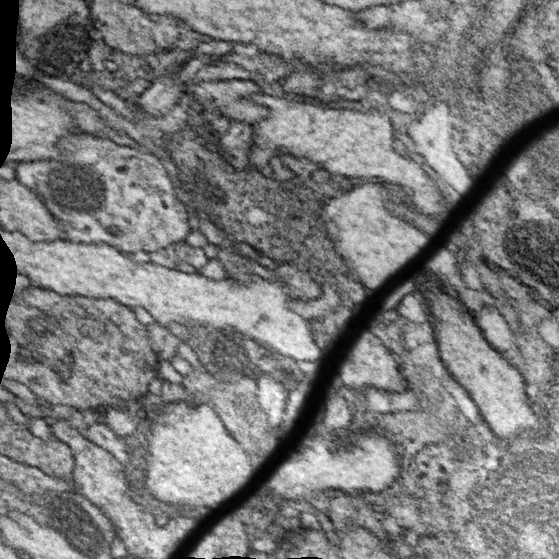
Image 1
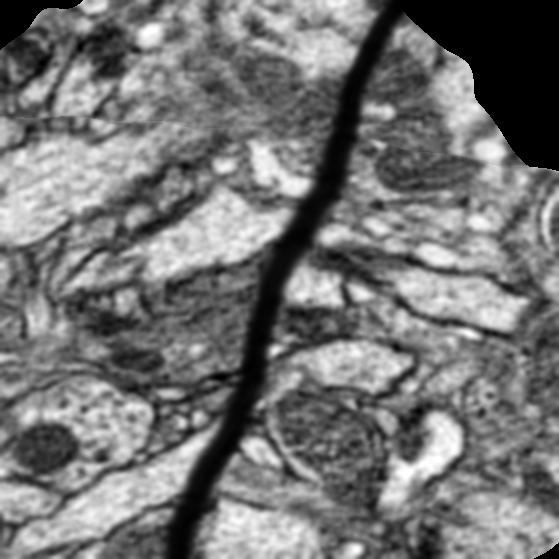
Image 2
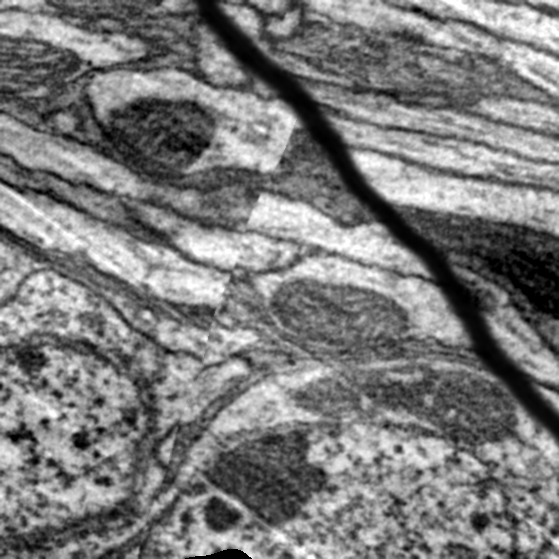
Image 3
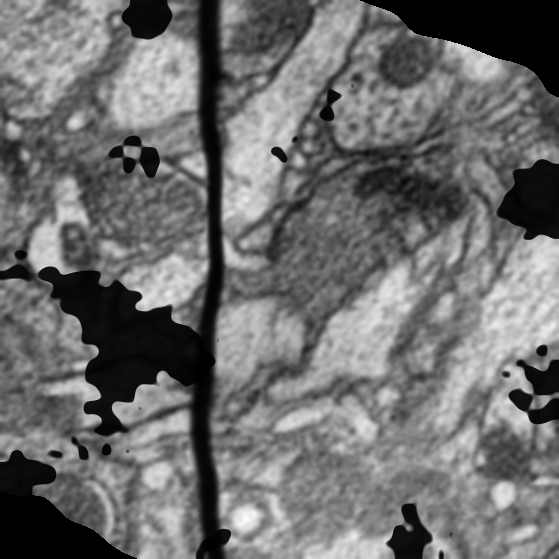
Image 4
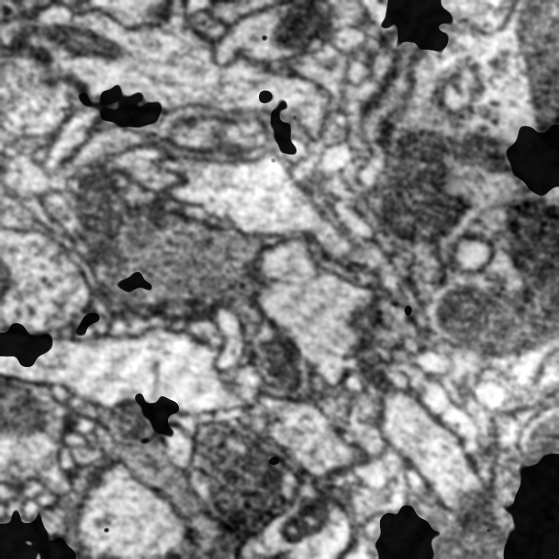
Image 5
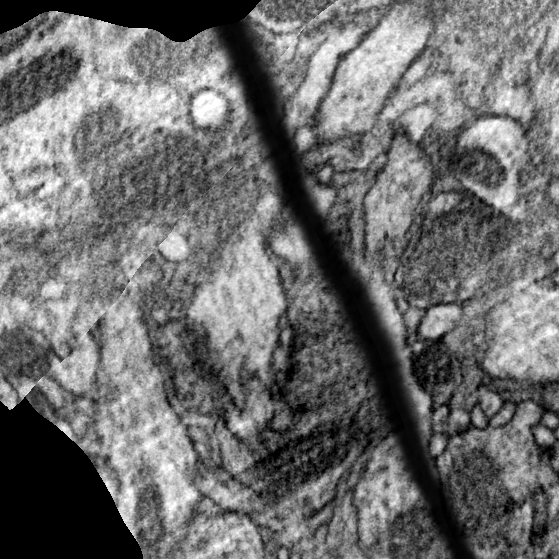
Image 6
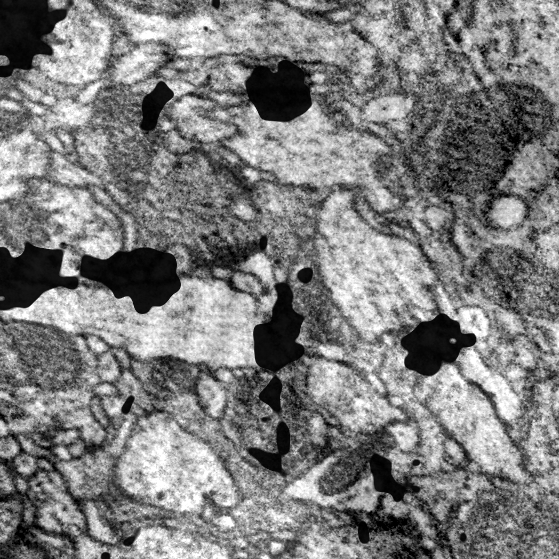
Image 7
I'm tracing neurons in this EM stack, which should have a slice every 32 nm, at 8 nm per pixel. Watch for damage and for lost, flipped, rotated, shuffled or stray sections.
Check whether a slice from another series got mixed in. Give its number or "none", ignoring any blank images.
3

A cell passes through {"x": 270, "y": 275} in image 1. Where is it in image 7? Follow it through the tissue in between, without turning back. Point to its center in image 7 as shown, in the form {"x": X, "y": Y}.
{"x": 246, "y": 282}

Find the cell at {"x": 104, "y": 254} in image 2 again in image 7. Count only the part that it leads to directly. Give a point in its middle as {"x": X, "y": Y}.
{"x": 192, "y": 116}

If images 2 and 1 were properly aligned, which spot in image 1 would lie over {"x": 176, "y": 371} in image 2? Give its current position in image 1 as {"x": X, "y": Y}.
{"x": 229, "y": 219}

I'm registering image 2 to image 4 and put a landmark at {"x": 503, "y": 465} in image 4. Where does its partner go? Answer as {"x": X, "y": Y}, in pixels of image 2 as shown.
{"x": 114, "y": 41}

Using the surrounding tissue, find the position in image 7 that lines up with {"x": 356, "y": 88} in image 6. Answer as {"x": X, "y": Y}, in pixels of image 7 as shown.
{"x": 457, "y": 397}

